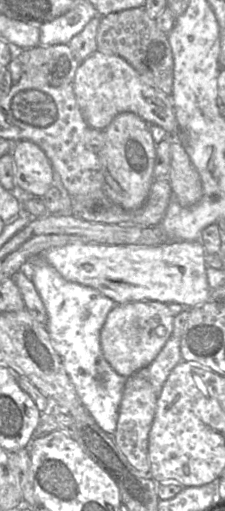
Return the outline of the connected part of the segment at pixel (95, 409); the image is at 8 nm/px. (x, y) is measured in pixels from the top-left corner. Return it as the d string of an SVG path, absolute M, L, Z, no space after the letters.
M40 258L30 264L30 279L46 309L46 328L52 346L61 357L78 397L99 427L114 435L127 378L119 375L104 358L100 331L115 302L94 288L65 280Z

